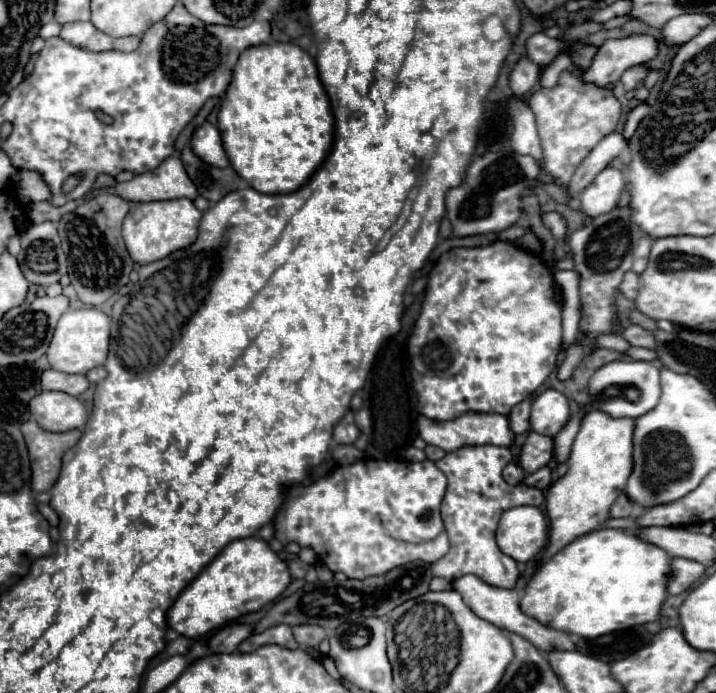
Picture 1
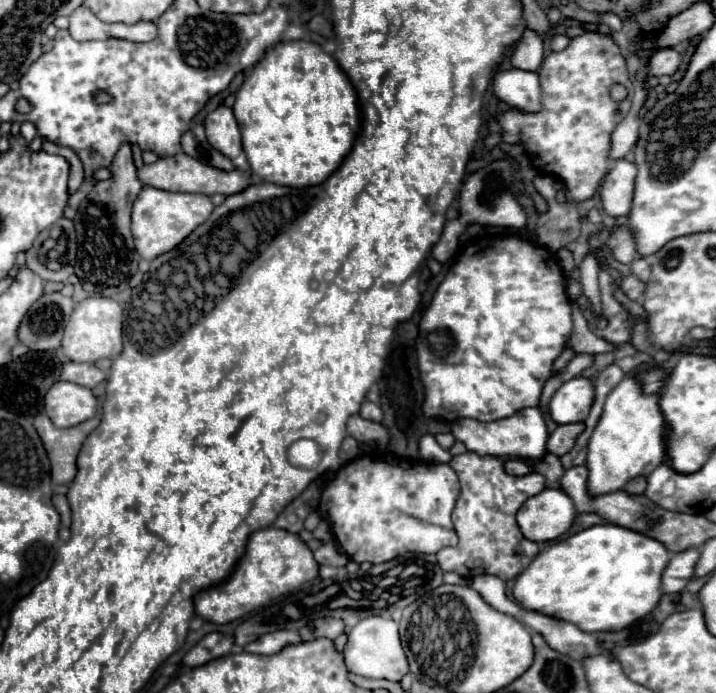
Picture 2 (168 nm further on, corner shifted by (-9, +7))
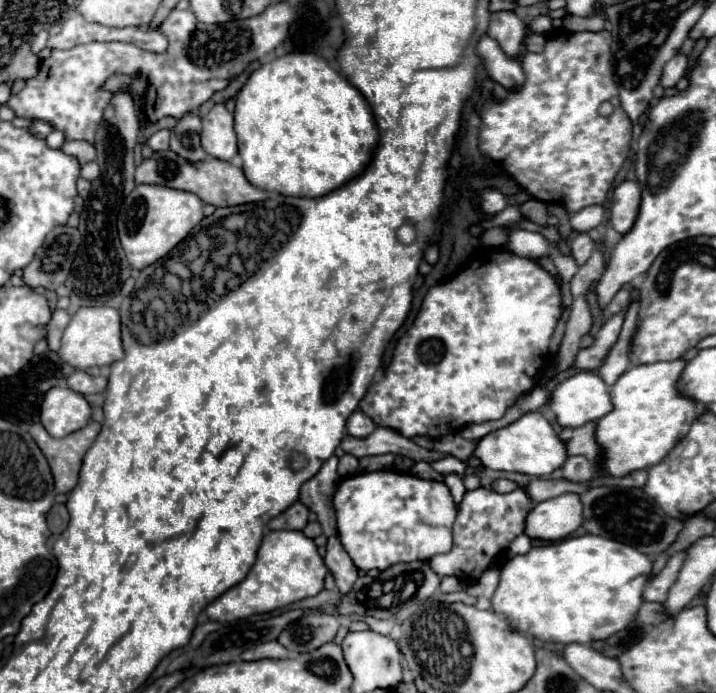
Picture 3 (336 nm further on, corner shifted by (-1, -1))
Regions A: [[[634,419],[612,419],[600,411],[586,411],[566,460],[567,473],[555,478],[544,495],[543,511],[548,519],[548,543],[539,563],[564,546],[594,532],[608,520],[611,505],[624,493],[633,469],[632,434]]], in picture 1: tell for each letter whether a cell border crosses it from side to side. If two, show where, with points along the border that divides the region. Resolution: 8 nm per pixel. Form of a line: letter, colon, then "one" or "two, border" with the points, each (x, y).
A: one

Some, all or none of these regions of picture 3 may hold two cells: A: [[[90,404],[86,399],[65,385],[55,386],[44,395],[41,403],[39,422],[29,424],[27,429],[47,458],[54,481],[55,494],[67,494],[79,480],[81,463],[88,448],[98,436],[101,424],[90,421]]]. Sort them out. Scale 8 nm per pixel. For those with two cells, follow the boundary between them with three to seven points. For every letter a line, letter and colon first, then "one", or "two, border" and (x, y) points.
A: two, border (40, 421), (40, 424), (49, 434), (57, 437), (65, 436), (81, 428), (89, 421)

